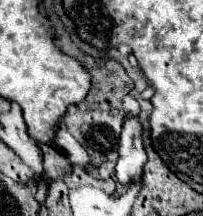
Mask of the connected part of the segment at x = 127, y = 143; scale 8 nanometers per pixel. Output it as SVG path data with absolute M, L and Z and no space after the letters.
M128 117L124 121L124 129L120 135L118 147L118 163L116 163L116 179L122 185L132 185L134 181L142 181L142 167L146 163L146 153L142 149L142 129L136 117Z

